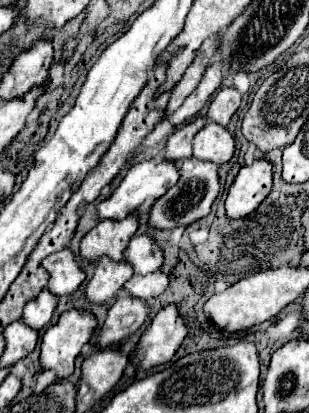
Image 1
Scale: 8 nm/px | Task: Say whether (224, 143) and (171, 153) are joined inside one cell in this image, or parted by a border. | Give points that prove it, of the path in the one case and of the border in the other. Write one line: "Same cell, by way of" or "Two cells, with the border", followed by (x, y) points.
Two cells, with the border (193, 157), (194, 136), (196, 136), (196, 134), (207, 124)

